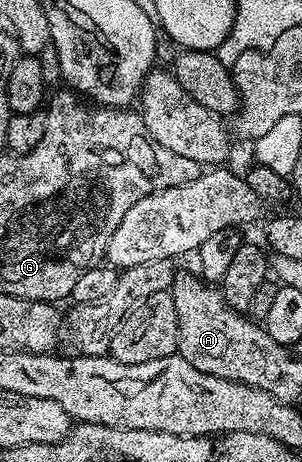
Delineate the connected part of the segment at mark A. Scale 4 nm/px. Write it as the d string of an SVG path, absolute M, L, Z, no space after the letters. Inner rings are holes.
M178 270L173 277L171 294L175 301L175 313L179 317L177 350L188 363L195 365L195 369L211 373L215 377L236 379L239 383L250 383L252 387L276 388L277 374L285 363L286 348L278 347L275 340L268 337L260 337L261 339L253 343L253 331L249 328L250 320L242 312L234 311L220 290L204 282L200 274L193 272L192 275L189 271Z

